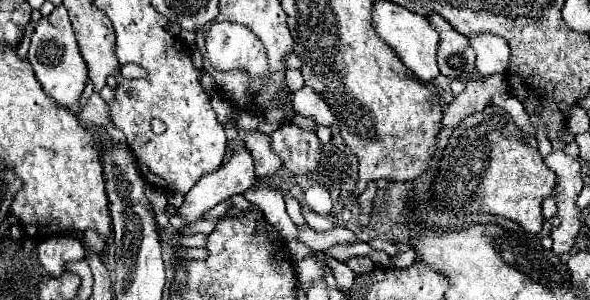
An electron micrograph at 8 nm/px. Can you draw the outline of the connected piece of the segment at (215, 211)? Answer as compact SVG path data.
M229 199L225 200L220 204L216 205L210 211L208 211L205 214L204 220L219 219L227 213L230 207L231 207L230 200Z

